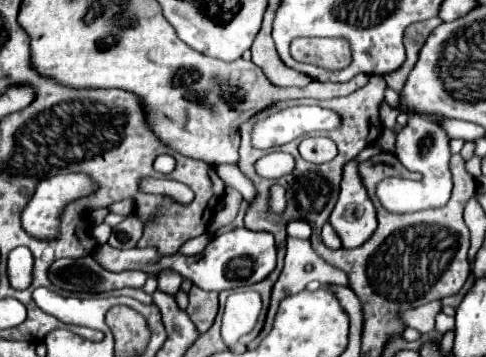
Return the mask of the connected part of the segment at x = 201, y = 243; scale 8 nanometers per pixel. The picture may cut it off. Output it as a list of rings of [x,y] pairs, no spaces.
[[[203,233],[203,235],[195,237],[195,239],[189,239],[187,243],[181,245],[179,255],[197,255],[197,253],[201,253],[201,251],[205,249],[205,245],[207,245],[209,241],[211,241],[211,235],[209,235],[209,233]]]

